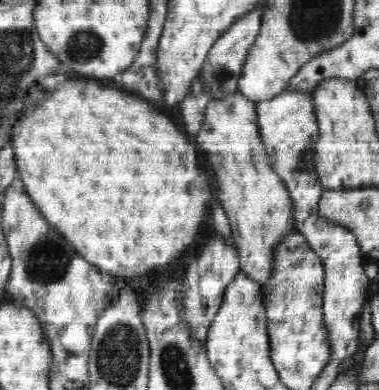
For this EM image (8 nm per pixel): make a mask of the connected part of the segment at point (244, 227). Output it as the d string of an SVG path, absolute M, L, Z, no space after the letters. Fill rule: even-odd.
M234 92L222 100L211 100L204 111L203 122L208 132L198 132L194 142L206 158L204 169L212 174L212 178L220 176L222 180L222 184L212 184L213 198L220 198L215 203L222 206L228 217L241 272L262 287L271 280L274 250L280 240L290 232L296 232L294 203L282 177L269 162L260 137L254 101L240 92ZM214 188L222 192L214 194Z

